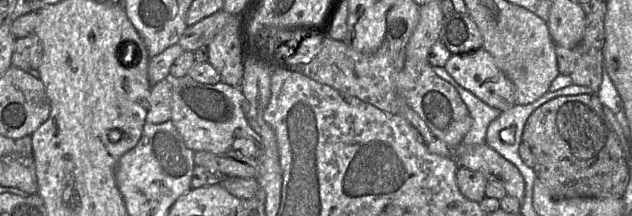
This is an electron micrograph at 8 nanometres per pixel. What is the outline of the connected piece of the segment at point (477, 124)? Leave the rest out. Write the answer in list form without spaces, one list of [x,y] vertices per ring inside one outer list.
[[[433,67],[433,71],[438,77],[451,84],[460,95],[461,99],[467,106],[473,124],[467,135],[463,138],[463,145],[474,145],[486,143],[486,132],[489,124],[502,113],[500,110],[493,108],[482,100],[477,98],[468,90],[464,89],[447,73],[443,67]]]

